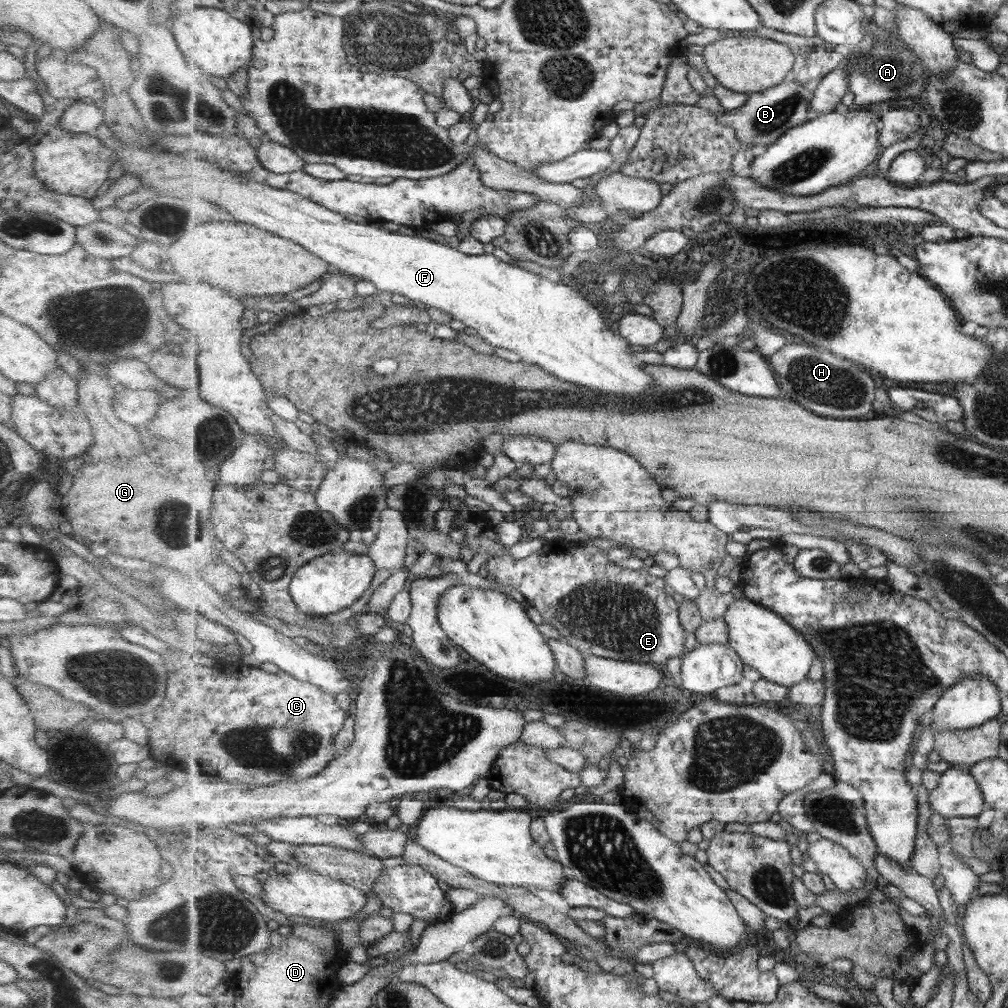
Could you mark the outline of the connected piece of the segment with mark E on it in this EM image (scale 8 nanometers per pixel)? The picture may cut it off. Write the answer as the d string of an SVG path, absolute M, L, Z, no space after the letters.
M471 511L471 515L467 518L463 518L463 516L458 518L457 516L456 527L460 527L465 531L466 539L464 546L468 546L472 550L473 556L479 554L490 555L483 572L485 572L492 580L496 579L496 582L500 582L500 584L510 584L515 590L521 592L530 603L530 606L535 607L543 616L544 622L551 623L557 628L562 634L563 639L571 643L575 648L578 648L584 656L601 656L608 659L615 658L615 660L620 661L655 663L657 666L661 664L661 667L663 667L669 658L673 658L674 656L682 658L687 652L689 652L689 650L685 649L685 640L687 640L688 631L684 628L683 621L680 619L680 603L677 602L672 595L667 596L667 592L665 592L667 580L665 580L664 577L660 578L657 576L651 576L651 574L648 574L645 570L637 571L622 568L619 565L615 565L613 560L609 560L608 550L599 549L593 545L582 545L577 542L570 542L564 538L557 538L555 541L550 542L545 551L541 553L532 554L527 558L517 560L500 541L499 533L493 528L489 521L487 521L482 514L477 514L474 511Z

